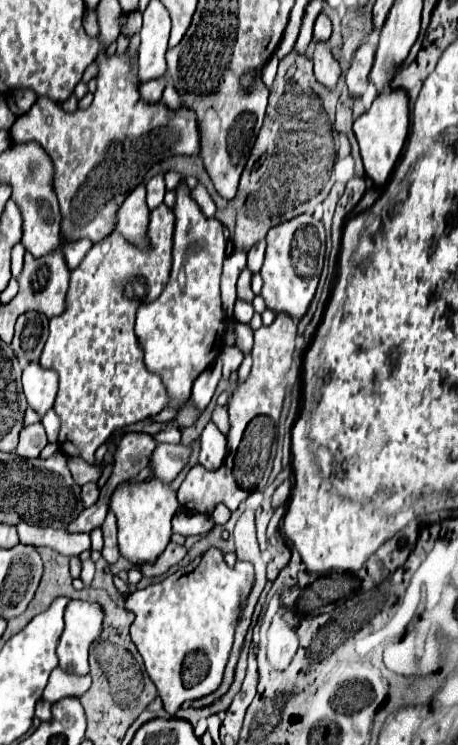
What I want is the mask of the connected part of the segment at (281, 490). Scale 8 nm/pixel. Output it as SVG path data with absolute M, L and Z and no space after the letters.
M284 481L276 491L274 491L274 495L272 495L272 507L280 507L282 503L286 503L286 499L288 499L288 495L290 495L290 481Z

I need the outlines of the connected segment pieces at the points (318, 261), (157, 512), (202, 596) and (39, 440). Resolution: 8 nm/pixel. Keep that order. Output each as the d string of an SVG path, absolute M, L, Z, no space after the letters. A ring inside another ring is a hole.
M300 215L282 225L272 227L266 235L266 259L260 269L260 275L264 279L262 297L266 301L266 307L274 309L276 313L286 311L290 317L300 319L306 313L314 297L320 275L306 277L306 283L304 279L294 279L294 277L302 277L304 273L322 273L324 249L326 249L324 247L324 225L320 221L316 223L310 215ZM290 291L292 291L292 301L290 301Z
M158 479L142 483L120 483L110 497L110 511L114 511L118 517L118 545L122 557L130 559L134 565L154 561L170 543L170 521L178 507L176 493L170 491L168 485L158 483Z
M210 547L196 557L182 575L176 571L164 581L128 595L124 605L136 615L130 635L168 715L174 715L184 701L218 689L242 601L252 589L252 575L251 563L237 561L234 567L228 567L224 553Z
M34 423L34 425L24 427L20 431L20 443L16 447L16 453L18 455L24 455L28 459L40 457L40 451L46 445L48 445L48 439L46 439L46 431L44 431L42 423Z

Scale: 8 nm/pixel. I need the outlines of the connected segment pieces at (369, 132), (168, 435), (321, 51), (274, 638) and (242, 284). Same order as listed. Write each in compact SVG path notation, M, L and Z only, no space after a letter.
M384 89L374 99L372 107L356 119L354 133L360 145L366 175L374 181L374 185L384 185L386 179L390 177L404 147L404 141L408 137L408 129L410 129L410 99L404 89Z
M166 427L164 431L156 433L154 437L156 437L156 441L158 441L158 443L178 444L181 442L181 435L181 430L178 429L178 427Z
M324 41L316 43L314 47L314 75L316 81L322 83L326 89L336 89L338 79L342 75L340 63L334 59L334 55L330 53Z
M282 613L274 615L274 621L268 629L268 645L266 645L266 659L272 669L282 671L292 661L298 649L296 633L282 621Z
M244 269L238 277L238 299L248 301L248 303L252 303L252 299L254 299L254 293L250 289L250 277L252 277L250 269Z

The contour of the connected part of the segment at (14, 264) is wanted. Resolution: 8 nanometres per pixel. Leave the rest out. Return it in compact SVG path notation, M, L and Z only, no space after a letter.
M21 242L16 244L12 249L11 273L12 273L12 276L15 278L18 278L18 276L22 271L25 253L26 253L26 250L24 246L21 244Z

